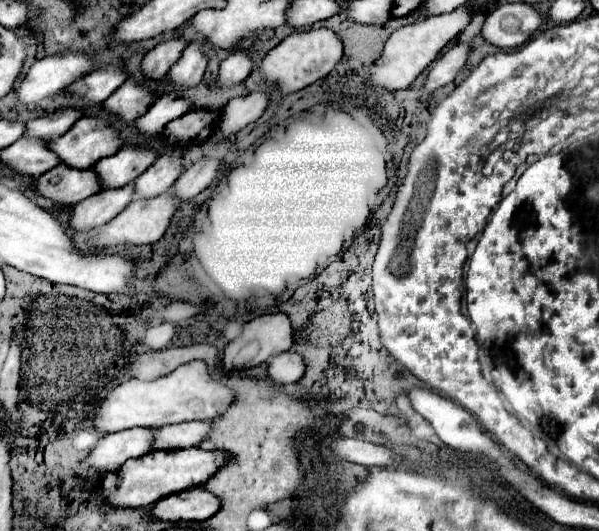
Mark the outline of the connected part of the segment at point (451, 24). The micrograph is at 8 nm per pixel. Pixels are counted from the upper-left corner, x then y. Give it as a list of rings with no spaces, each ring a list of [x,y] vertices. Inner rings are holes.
[[[459,6],[457,10],[453,10],[449,14],[431,16],[427,20],[423,20],[423,22],[397,28],[389,36],[383,54],[369,66],[369,84],[385,88],[385,90],[391,90],[391,92],[409,88],[411,82],[437,58],[441,48],[449,40],[453,40],[453,36],[457,36],[469,24],[469,20],[471,20],[469,8],[467,6]]]

